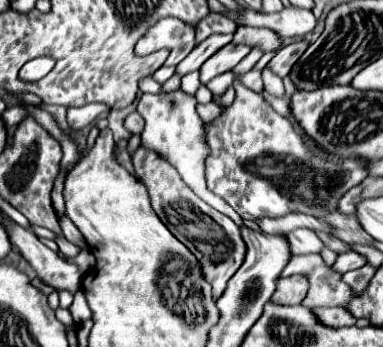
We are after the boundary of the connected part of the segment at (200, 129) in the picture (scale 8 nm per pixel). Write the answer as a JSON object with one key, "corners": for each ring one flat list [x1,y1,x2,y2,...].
{"corners":[[181,89,173,91,173,93,145,95,145,103,141,97,139,105,137,105,137,113,145,119,145,129,141,133,141,145,153,147,153,151,157,151,159,155,165,155,169,161,173,161,173,167,179,171,181,179,187,183,187,187,195,195,199,195,205,203,209,203,219,213,233,219,233,223,237,227,243,227,243,221,239,219,239,215,221,197,217,197,213,191,207,189,205,161,209,157,209,145,205,141,205,121,197,115,195,107,197,107,195,97,183,93]]}

